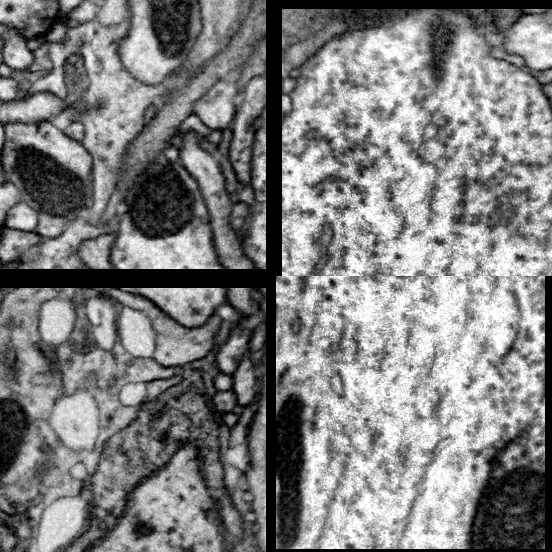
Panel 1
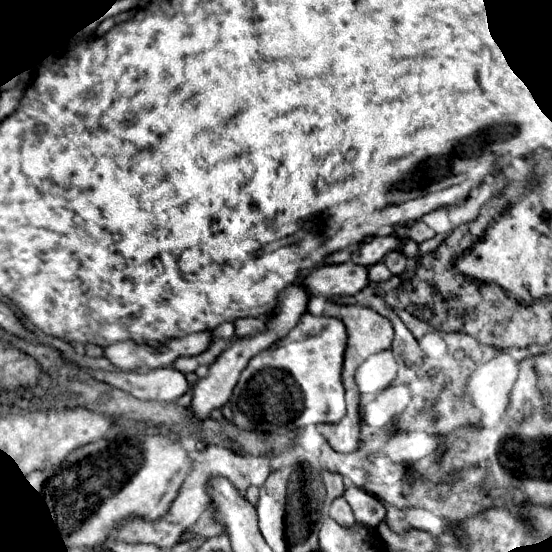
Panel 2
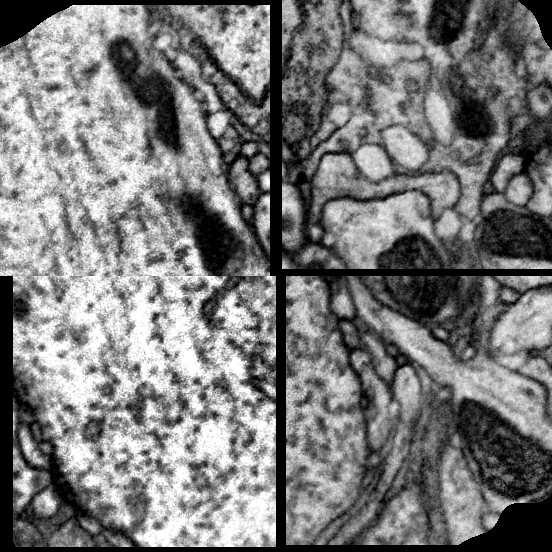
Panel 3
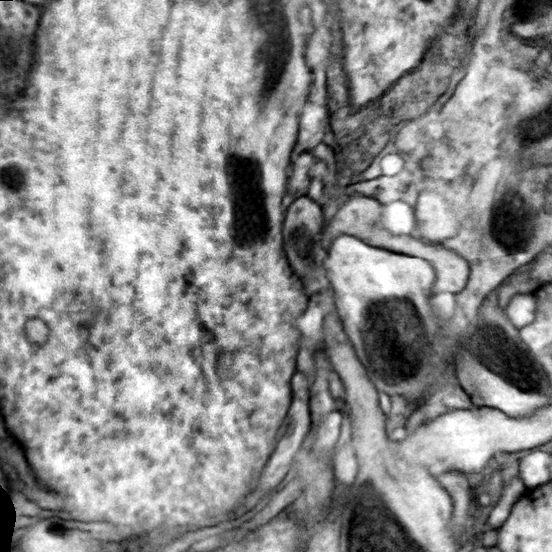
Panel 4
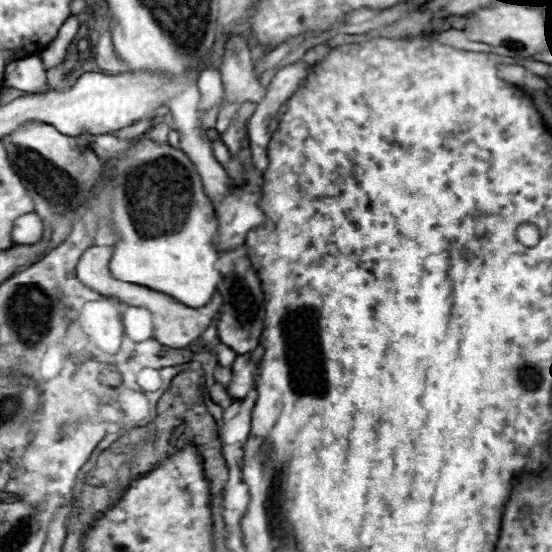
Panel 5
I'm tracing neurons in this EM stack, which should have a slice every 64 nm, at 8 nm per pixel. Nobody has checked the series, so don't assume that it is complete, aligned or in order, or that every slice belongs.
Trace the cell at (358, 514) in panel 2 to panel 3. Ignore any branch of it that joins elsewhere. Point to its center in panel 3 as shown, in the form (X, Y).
(510, 165)

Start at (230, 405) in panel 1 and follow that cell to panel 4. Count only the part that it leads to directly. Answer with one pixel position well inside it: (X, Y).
(318, 170)

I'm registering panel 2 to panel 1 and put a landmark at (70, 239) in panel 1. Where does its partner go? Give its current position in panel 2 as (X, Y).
(338, 459)

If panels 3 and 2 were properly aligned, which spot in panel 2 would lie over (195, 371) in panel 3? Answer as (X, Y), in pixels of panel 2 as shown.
(184, 189)

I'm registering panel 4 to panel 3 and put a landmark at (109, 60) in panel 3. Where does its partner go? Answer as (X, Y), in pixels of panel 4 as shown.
(244, 1)

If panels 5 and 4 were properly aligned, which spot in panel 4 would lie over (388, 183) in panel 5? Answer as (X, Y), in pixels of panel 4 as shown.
(173, 374)

